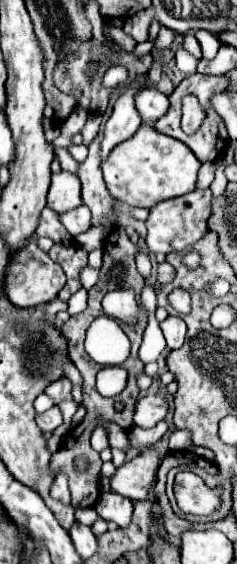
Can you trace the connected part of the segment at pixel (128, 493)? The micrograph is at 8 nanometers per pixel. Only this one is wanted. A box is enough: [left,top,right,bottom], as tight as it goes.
[110,449,158,501]

